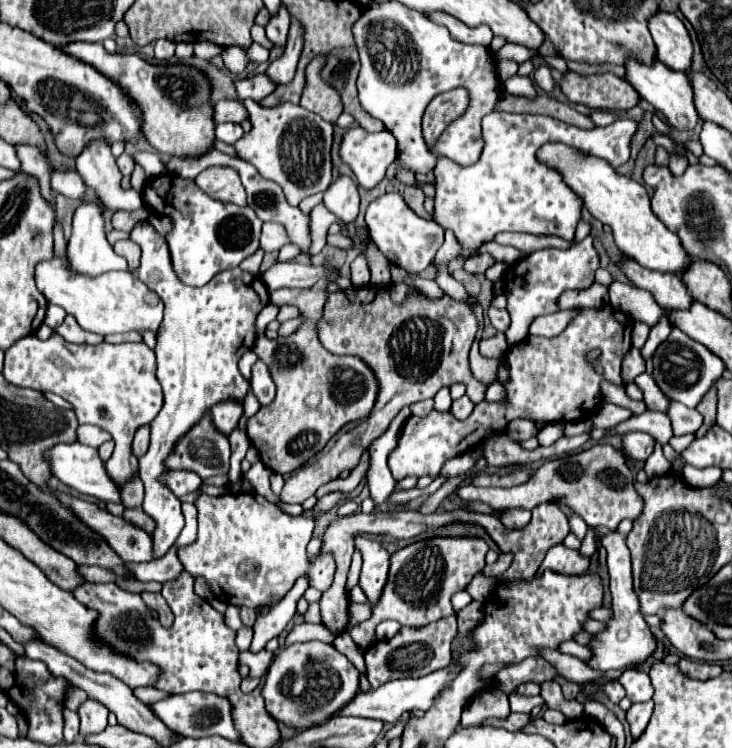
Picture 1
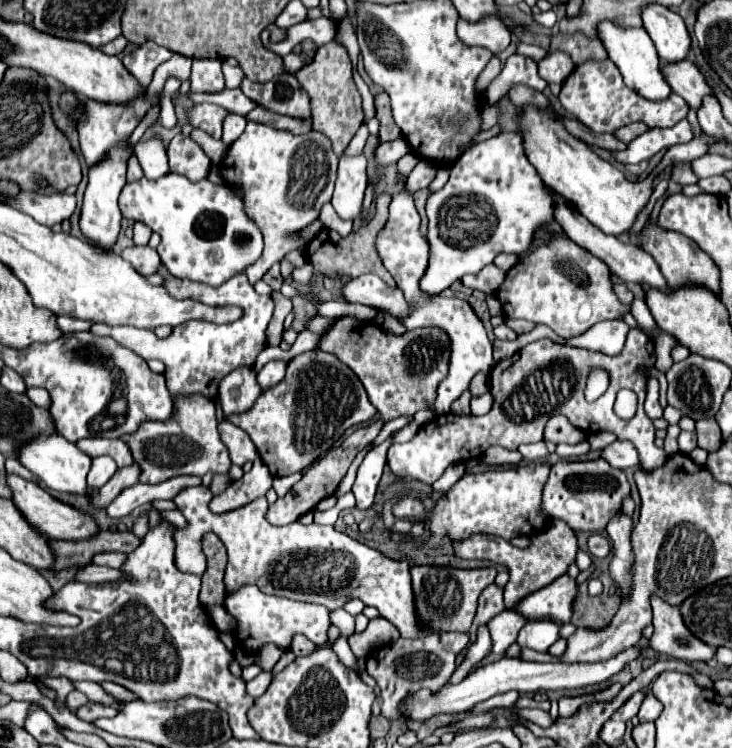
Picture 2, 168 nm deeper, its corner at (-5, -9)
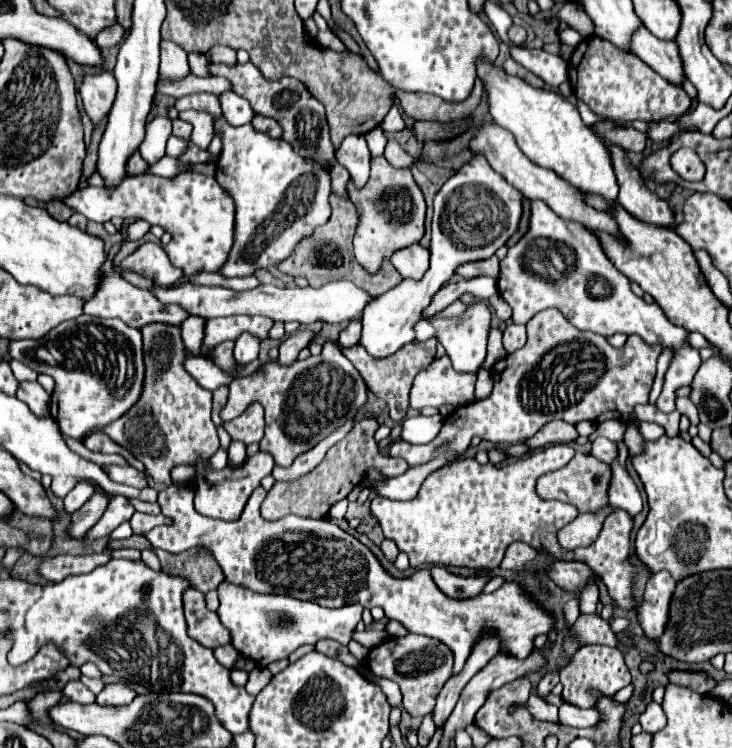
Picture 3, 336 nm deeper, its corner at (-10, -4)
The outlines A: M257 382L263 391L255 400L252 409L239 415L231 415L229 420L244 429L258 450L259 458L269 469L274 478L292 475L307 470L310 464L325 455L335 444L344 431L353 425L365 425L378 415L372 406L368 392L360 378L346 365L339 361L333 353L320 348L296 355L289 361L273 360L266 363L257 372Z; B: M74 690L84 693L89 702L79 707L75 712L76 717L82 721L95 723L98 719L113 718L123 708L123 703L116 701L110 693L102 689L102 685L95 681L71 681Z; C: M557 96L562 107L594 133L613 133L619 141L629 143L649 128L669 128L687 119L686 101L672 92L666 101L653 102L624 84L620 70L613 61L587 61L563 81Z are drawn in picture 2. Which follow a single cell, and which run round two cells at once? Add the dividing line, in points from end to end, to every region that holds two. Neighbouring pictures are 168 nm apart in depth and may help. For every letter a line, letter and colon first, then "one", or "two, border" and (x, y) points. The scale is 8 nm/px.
A: two, border (287, 361), (285, 373), (281, 381), (263, 392)
B: two, border (89, 702), (93, 701), (111, 705), (118, 710)
C: two, border (649, 127), (641, 121), (634, 121), (619, 127), (614, 133)

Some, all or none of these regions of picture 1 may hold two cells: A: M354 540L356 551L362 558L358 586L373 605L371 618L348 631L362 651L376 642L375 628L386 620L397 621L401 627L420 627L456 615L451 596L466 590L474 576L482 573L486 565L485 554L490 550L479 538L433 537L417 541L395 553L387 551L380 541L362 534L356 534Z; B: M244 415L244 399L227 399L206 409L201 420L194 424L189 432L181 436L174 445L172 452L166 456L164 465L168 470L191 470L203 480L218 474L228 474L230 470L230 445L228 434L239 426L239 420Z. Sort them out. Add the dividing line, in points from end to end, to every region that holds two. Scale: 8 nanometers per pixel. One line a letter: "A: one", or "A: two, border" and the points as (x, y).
A: two, border (392, 553), (389, 559), (389, 568), (383, 591), (374, 605)
B: two, border (210, 408), (212, 422), (227, 435)

